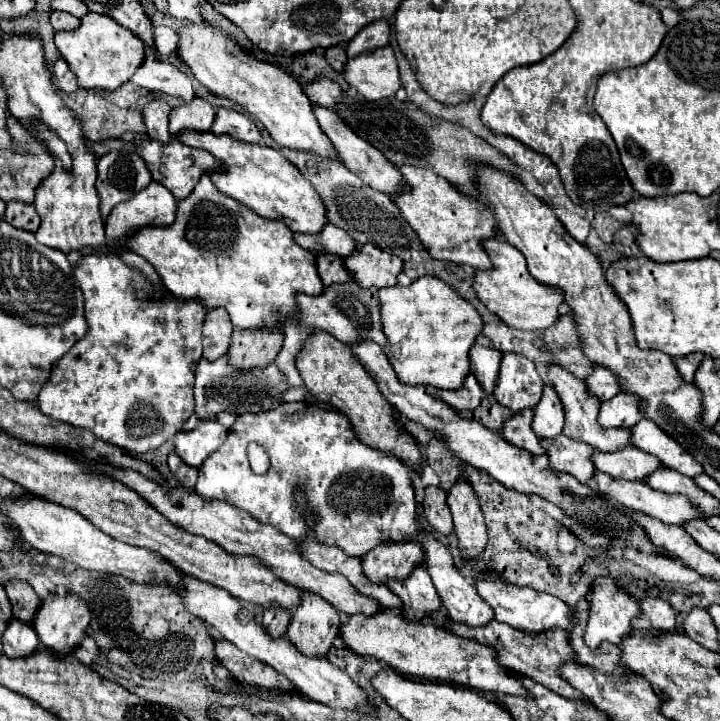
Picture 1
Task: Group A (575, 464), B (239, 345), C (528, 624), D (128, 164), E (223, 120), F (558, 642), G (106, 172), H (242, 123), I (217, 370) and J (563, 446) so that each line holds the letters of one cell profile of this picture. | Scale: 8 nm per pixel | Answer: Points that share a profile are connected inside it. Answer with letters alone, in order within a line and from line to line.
A J
B
C
D G
E H
F
I

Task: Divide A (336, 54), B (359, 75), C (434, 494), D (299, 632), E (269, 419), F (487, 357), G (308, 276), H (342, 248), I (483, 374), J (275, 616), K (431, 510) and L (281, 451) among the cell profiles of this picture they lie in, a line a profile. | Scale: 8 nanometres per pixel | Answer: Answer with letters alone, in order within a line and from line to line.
A
B
C K
D
E L
F I
G
H
J

